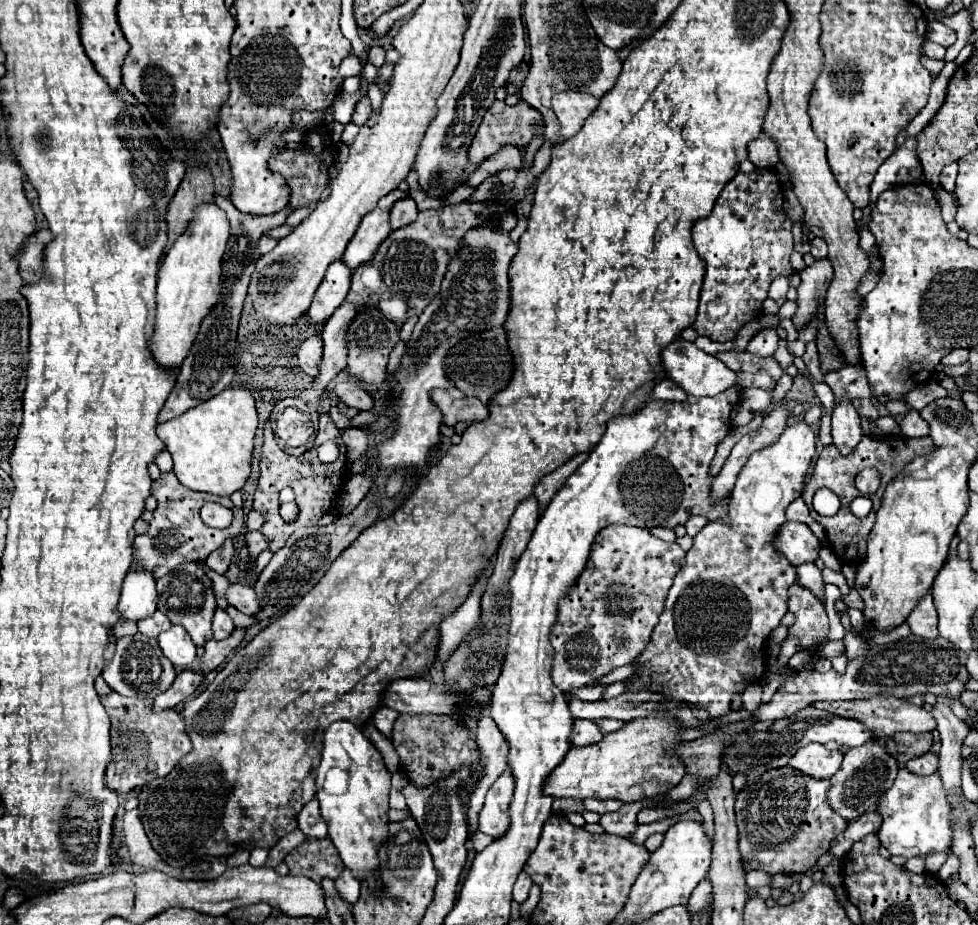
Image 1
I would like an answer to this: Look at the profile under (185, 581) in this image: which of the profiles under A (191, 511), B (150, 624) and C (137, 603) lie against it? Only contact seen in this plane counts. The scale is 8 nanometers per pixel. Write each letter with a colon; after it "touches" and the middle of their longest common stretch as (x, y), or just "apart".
A: touches (178, 566)
B: touches (165, 615)
C: touches (157, 595)

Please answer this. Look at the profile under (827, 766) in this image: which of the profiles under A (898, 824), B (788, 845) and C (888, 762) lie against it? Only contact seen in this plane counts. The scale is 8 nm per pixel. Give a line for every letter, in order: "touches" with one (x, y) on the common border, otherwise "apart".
A: apart
B: touches (807, 773)
C: touches (838, 768)

